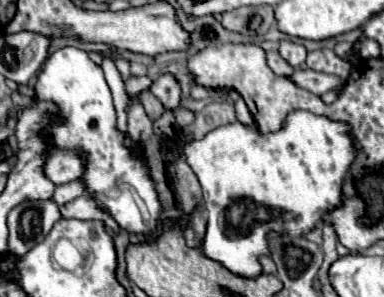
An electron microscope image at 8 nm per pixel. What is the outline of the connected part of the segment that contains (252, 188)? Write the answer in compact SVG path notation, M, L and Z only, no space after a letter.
M293 110L277 132L263 134L255 122L245 126L235 120L207 132L201 140L189 142L181 154L203 188L205 210L209 212L207 230L199 242L203 256L219 262L237 276L259 278L263 274L259 258L271 256L267 242L269 232L281 232L283 236L291 238L307 236L317 228L319 220L327 212L343 206L341 186L357 152L359 146L347 122L335 122L327 116L317 116L307 110Z

